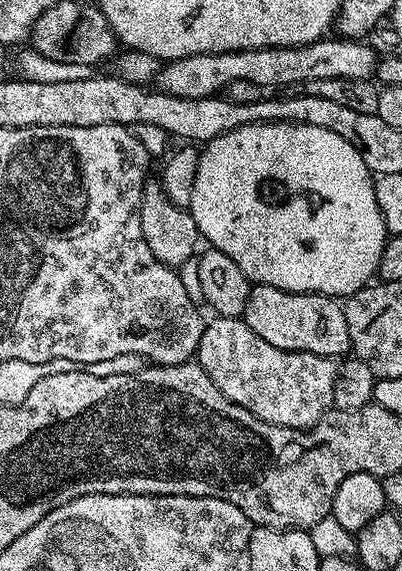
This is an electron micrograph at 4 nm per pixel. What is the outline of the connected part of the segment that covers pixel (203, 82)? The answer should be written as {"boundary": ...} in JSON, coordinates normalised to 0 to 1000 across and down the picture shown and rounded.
{"boundary":[[[808,65],[749,82],[654,82],[562,93],[493,93],[433,103],[400,116],[393,152],[433,170],[500,173],[550,165],[572,149],[572,142],[632,142],[632,149],[652,156],[736,156],[761,142],[811,142],[821,135],[923,140],[933,133],[940,95],[935,96],[915,72],[826,67]]]}

